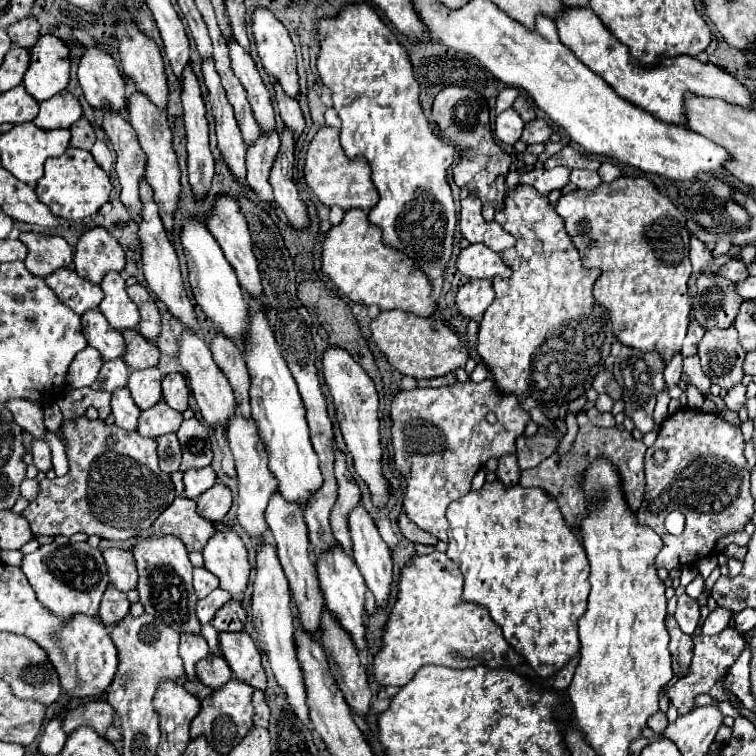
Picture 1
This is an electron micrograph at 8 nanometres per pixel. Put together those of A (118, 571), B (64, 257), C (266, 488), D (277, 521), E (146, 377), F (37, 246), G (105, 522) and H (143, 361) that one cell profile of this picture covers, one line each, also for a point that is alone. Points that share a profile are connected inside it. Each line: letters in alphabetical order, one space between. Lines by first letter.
A
B F
C
D
E
G
H

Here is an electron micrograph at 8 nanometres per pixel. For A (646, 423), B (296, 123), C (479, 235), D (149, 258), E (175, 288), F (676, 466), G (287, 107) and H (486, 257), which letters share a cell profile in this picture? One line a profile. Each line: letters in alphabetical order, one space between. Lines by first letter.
A
B G
C
D E
F
H

